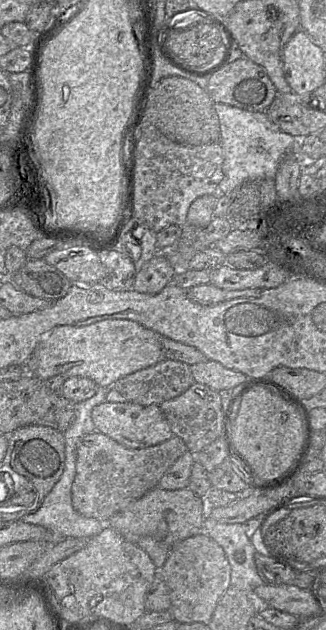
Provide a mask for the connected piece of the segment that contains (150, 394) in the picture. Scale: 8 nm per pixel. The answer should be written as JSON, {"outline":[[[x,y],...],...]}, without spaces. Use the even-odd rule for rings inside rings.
{"outline":[[[163,359],[118,379],[113,388],[127,401],[148,406],[160,405],[179,396],[194,382],[190,365],[177,360]]]}

